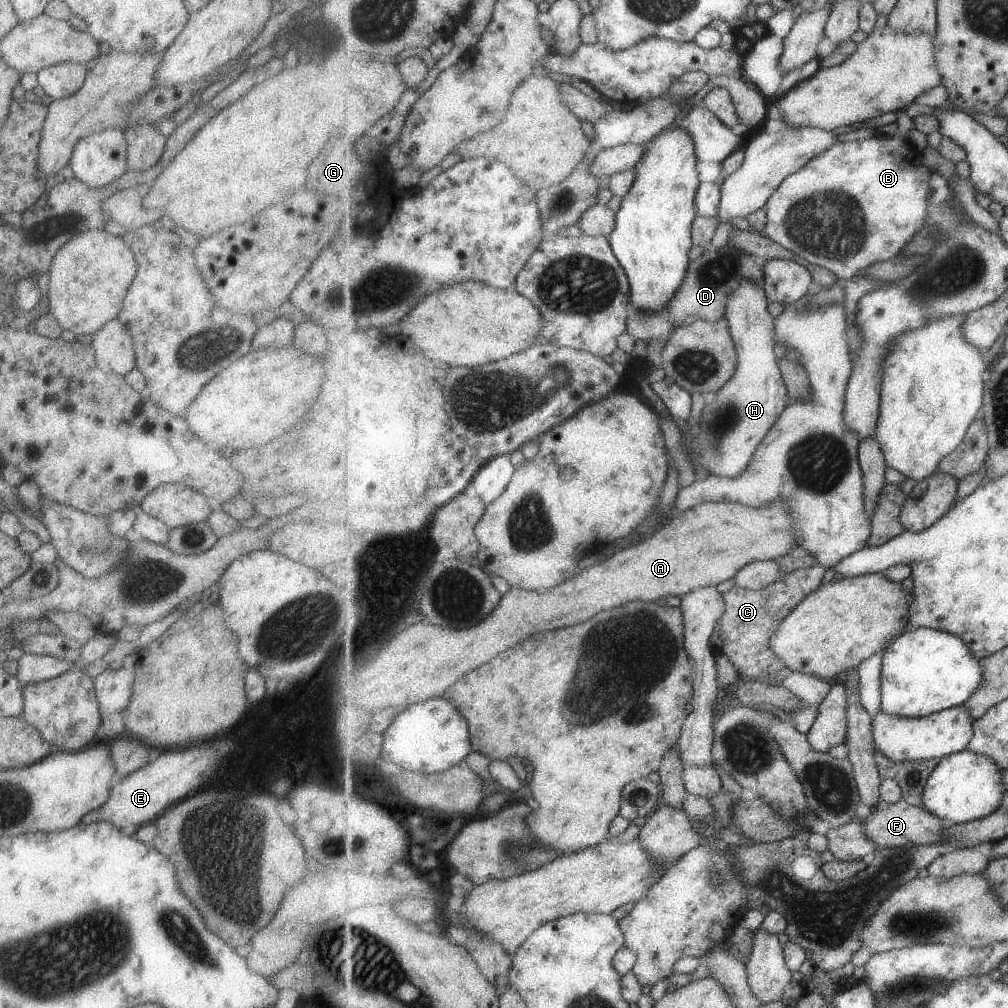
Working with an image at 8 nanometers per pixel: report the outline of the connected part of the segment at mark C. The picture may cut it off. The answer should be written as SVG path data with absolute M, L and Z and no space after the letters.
M820 563L812 568L800 569L792 574L782 576L779 581L765 589L753 591L733 586L724 592L726 612L712 637L713 648L724 653L738 669L741 680L761 680L775 676L780 680L787 673L786 662L779 660L770 648L770 640L783 620L823 584L828 569Z

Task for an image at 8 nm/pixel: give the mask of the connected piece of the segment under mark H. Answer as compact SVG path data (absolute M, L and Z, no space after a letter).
M754 281L744 283L728 302L726 318L738 356L736 374L701 412L697 450L710 475L739 477L750 466L757 448L770 434L787 407L790 395L779 367L780 345L776 341L776 325L769 314L766 289Z

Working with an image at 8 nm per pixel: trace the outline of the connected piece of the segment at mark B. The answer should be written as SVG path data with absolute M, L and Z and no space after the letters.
M904 109L900 111L897 119L897 134L895 136L873 135L872 138L865 140L853 140L852 142L837 142L827 151L816 155L806 166L799 171L787 176L786 180L779 186L778 191L769 200L765 206L768 215L768 222L765 226L762 236L781 244L784 248L791 250L795 255L799 255L806 259L809 263L817 265L831 271L836 277L841 279L853 279L856 275L870 268L872 265L880 261L887 261L891 258L898 257L903 248L920 232L926 224L927 204L930 198L930 181L932 173L929 168L925 168L922 162L922 152L917 150L911 142L909 142L909 131L915 128L914 120L909 118Z

